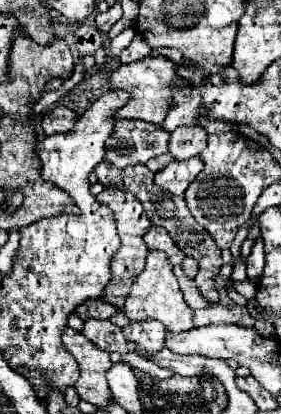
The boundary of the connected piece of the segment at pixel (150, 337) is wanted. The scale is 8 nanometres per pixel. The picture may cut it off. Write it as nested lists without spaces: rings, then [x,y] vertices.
[[[143,319],[139,323],[129,323],[123,333],[129,341],[135,341],[143,349],[143,351],[137,351],[139,355],[153,355],[155,351],[165,347],[165,329],[155,319]]]

